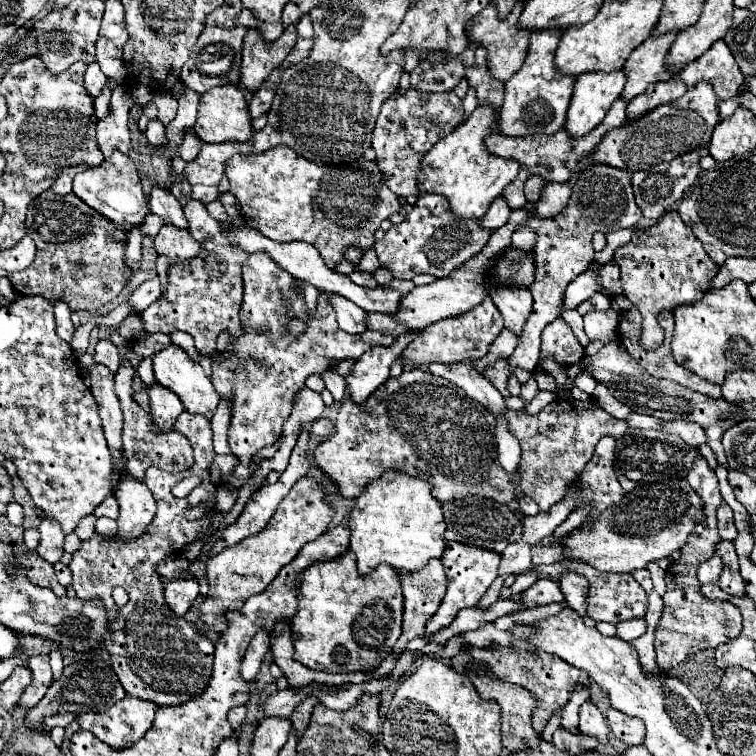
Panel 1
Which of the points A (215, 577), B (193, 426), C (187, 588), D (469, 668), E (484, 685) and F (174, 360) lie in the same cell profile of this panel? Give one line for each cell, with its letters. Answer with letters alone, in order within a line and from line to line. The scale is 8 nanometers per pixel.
A
B
C
D E
F

